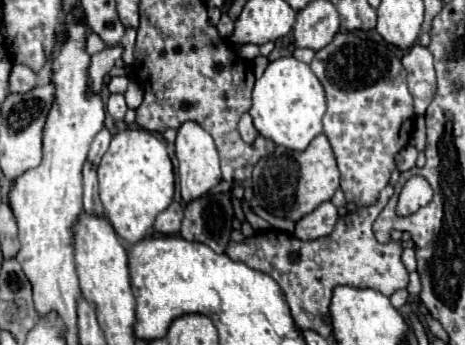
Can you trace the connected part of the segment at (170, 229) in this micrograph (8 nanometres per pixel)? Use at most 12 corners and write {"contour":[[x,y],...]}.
{"contour":[[170,203],[154,223],[164,235],[176,235],[182,223],[182,203]]}

